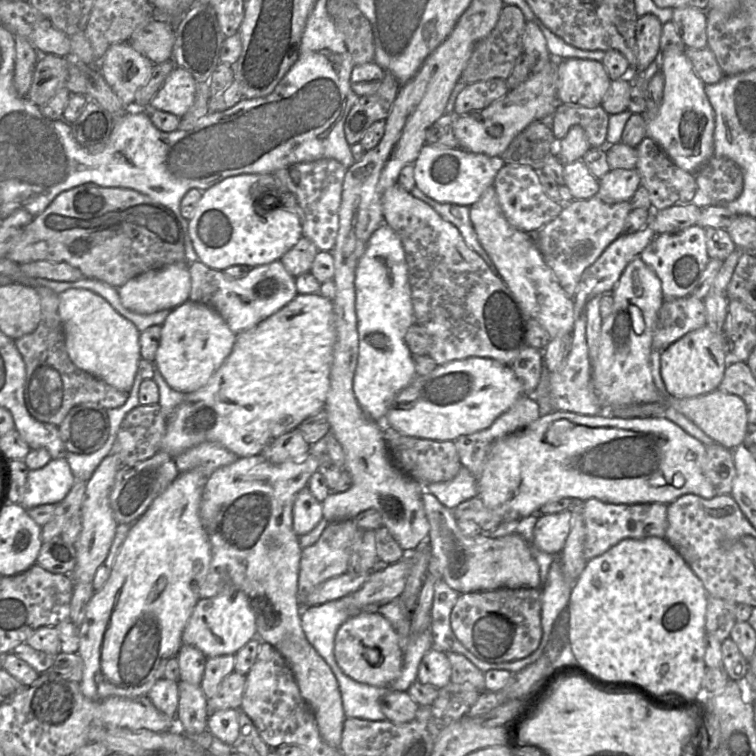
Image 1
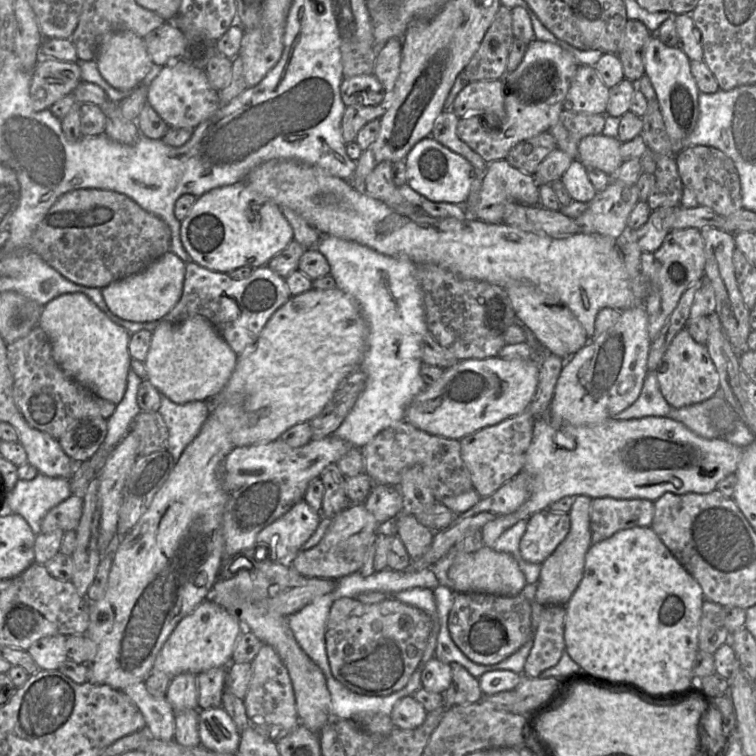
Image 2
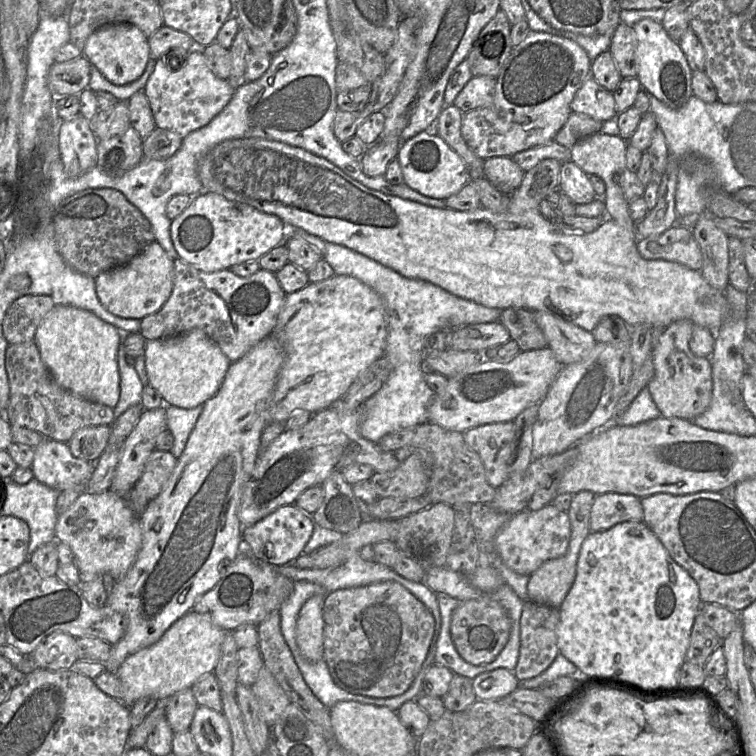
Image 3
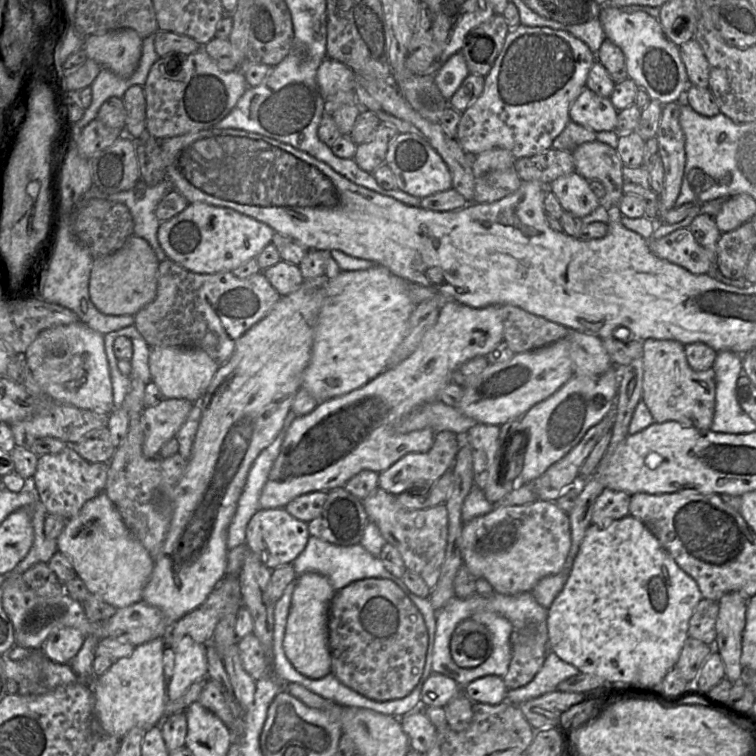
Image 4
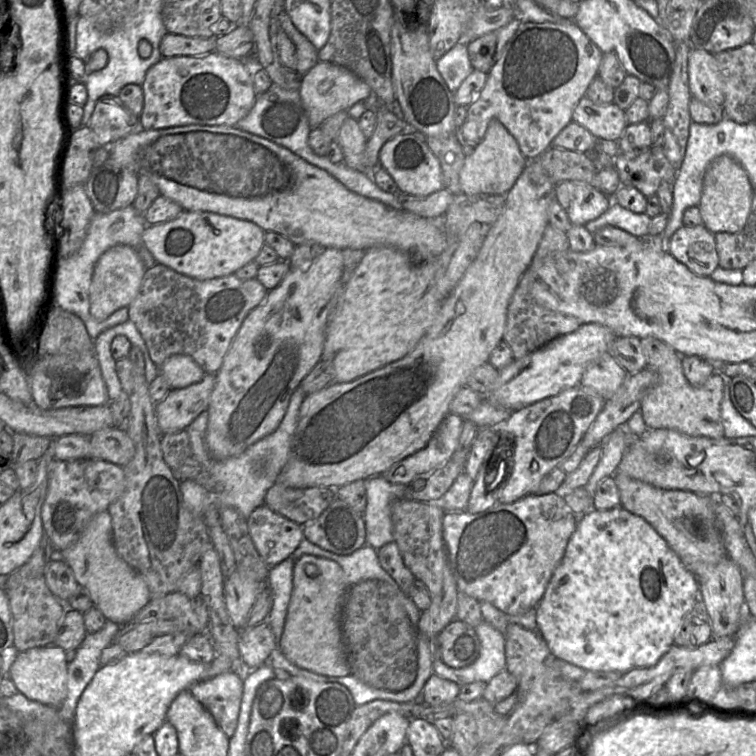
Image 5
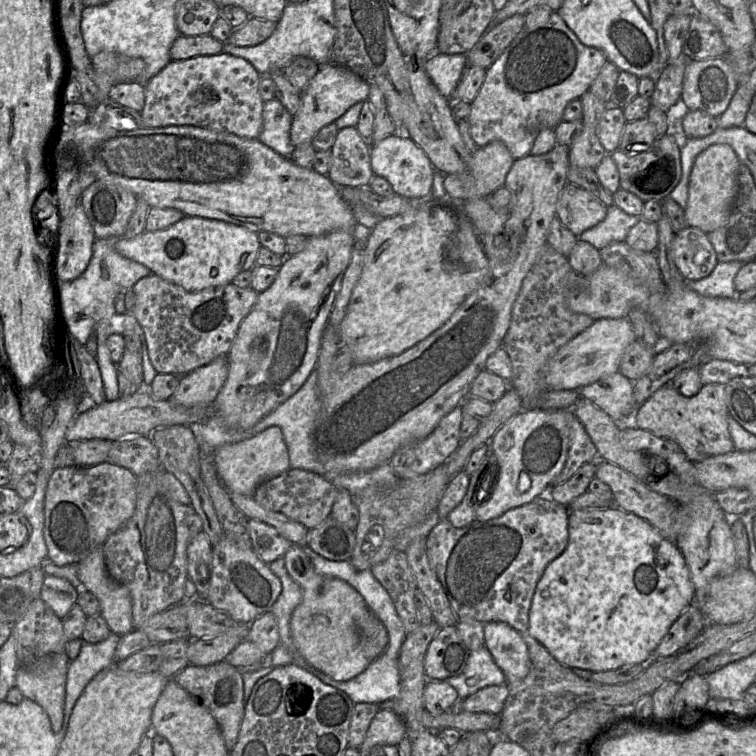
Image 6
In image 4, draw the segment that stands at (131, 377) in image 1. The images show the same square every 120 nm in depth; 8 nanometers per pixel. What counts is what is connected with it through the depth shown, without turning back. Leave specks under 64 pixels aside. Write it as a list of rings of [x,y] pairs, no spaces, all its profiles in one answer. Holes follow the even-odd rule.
[[[81,321],[49,328],[38,334],[24,355],[33,379],[54,400],[107,414],[115,409],[103,334]]]

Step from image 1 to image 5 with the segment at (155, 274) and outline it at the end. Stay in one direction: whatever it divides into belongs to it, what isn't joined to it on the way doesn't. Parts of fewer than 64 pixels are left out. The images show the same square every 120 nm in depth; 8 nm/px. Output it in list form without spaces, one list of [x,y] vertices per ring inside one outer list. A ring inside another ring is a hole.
[[[117,245],[103,253],[95,264],[90,286],[90,314],[97,321],[128,307],[137,297],[147,268],[138,253],[127,245]]]

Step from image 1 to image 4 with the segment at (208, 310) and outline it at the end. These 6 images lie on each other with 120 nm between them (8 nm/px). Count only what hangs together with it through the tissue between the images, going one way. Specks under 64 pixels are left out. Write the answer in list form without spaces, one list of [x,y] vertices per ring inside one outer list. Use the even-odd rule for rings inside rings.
[[[154,347],[150,349],[149,367],[152,381],[158,386],[165,399],[185,399],[199,403],[220,365],[198,348]]]

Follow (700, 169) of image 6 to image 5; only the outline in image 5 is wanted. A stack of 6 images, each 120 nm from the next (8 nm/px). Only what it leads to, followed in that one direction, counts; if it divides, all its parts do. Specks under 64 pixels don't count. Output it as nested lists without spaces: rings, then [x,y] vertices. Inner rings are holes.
[[[727,154],[717,156],[708,165],[703,179],[702,194],[698,205],[703,225],[713,234],[741,231],[751,209],[753,192],[748,174],[739,162]]]

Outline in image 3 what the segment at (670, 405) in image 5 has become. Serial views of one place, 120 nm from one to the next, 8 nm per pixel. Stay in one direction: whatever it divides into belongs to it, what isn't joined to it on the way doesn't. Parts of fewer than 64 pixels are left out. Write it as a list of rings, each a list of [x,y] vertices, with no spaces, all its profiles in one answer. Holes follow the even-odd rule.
[[[690,320],[672,323],[659,333],[652,349],[654,375],[646,388],[662,417],[693,420],[704,413],[711,404],[713,381],[710,358],[697,357],[689,348],[694,327]]]

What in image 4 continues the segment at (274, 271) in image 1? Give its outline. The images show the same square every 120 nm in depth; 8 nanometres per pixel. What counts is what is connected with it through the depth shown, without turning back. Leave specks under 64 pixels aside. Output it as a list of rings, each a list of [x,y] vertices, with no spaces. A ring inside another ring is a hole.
[[[170,259],[158,267],[157,295],[153,302],[134,316],[134,326],[151,348],[189,347],[205,351],[217,364],[225,364],[232,356],[236,341],[252,326],[265,318],[281,295],[270,284],[263,272],[246,279],[239,279],[232,272],[198,274],[191,272]]]

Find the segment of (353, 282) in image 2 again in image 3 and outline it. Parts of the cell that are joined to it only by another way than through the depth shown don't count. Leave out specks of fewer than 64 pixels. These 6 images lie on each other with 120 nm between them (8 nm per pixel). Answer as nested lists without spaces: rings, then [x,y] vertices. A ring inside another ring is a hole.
[[[326,243],[324,259],[336,275],[357,278],[372,288],[382,299],[387,321],[384,354],[392,364],[392,372],[382,387],[362,406],[360,433],[378,443],[385,435],[429,422],[428,408],[435,396],[425,380],[427,348],[434,335],[471,323],[499,321],[501,310],[449,293],[427,281],[407,278],[373,259],[341,245]]]

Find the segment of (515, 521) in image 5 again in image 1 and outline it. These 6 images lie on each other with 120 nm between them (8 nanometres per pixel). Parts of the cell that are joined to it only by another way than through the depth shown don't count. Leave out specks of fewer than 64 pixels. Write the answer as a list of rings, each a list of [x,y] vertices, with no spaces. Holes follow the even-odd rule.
[[[571,510],[537,514],[538,518],[533,529],[534,545],[543,552],[559,554],[571,528]]]

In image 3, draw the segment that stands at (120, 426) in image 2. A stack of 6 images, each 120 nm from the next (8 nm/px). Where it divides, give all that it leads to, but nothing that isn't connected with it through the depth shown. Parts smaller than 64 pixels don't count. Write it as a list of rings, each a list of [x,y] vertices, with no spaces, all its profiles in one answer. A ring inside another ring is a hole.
[[[123,343],[118,350],[117,361],[120,376],[120,397],[118,404],[113,408],[114,418],[117,419],[128,408],[141,405],[145,386],[149,385],[146,371],[145,355],[136,358],[134,366],[126,362]]]

